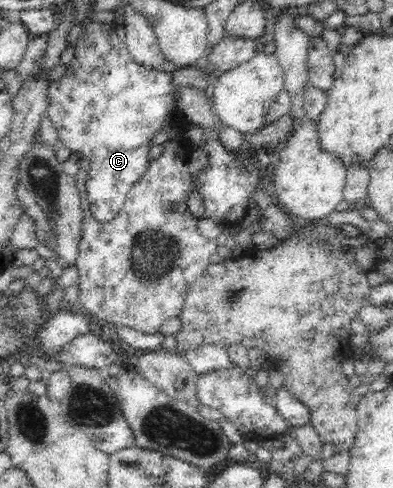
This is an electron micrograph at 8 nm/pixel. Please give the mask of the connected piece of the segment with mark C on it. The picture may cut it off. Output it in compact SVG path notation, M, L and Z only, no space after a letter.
M119 20L109 23L87 21L74 48L76 54L67 65L65 75L48 85L46 111L62 144L72 153L80 151L90 161L86 190L92 216L97 221L111 221L123 207L129 190L149 167L152 137L169 127L171 121L179 121L181 116L175 106L172 74L139 65L131 57L126 46L124 24Z

